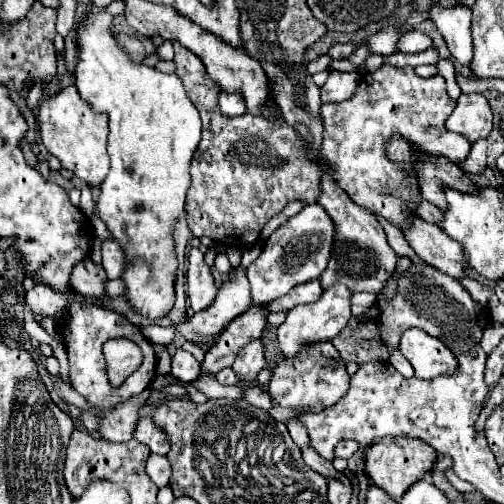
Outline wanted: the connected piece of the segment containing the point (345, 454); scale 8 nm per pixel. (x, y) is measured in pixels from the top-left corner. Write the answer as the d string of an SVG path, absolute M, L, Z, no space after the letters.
M341 440L341 442L335 446L335 456L349 460L357 450L359 450L359 444L357 444L357 442L353 442L353 440Z

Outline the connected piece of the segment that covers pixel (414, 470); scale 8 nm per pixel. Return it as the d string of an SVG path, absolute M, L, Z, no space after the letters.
M389 436L387 440L369 446L365 454L365 474L375 486L383 488L395 502L399 502L405 490L433 468L435 456L437 456L435 450L429 444L423 444L421 440L415 440L411 436L399 436L399 438Z

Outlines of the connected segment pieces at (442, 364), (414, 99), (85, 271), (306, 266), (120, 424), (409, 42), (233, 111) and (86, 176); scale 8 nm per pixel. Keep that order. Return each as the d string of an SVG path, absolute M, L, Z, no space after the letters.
M409 328L403 332L399 350L411 362L415 376L421 380L433 380L443 374L451 374L457 368L455 354L435 336L429 336L421 328Z
M383 66L377 72L361 76L349 100L321 106L324 126L321 154L331 164L337 184L355 204L381 214L395 226L403 226L407 214L415 208L419 188L413 174L385 158L385 142L393 134L401 134L427 154L441 154L451 162L459 162L469 154L471 144L467 138L445 128L445 120L451 116L453 108L455 100L449 98L443 76L419 78L409 66Z
M91 258L83 260L73 268L71 274L71 286L89 298L107 298L105 294L105 282L107 274L101 264L95 264Z
M307 204L299 214L281 224L267 238L259 258L247 268L253 304L271 302L285 296L291 288L319 278L323 274L323 268L327 268L327 260L331 258L333 238L335 224L331 224L331 218L327 216L327 212L323 212L323 206L319 204Z
M147 388L143 394L131 398L129 402L119 404L113 412L103 414L99 436L109 442L129 442L135 432L135 424L139 420L139 408L149 398L151 389Z
M413 30L413 32L407 32L405 36L399 38L399 52L407 52L407 54L415 54L415 52L423 52L431 48L431 38Z
M221 92L219 94L219 106L221 106L221 112L225 116L241 116L245 114L245 102L239 94L227 94L227 92Z
M75 86L53 94L49 100L43 100L39 106L39 136L41 144L59 158L61 166L71 170L79 180L87 182L93 188L101 188L105 176L109 174L109 156L107 156L107 114L97 114L89 104L79 96Z

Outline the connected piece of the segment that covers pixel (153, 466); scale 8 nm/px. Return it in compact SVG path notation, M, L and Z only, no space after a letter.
M149 454L147 458L147 474L151 478L151 482L155 486L167 486L169 484L169 478L171 478L171 466L167 462L165 456L155 456L155 454Z

